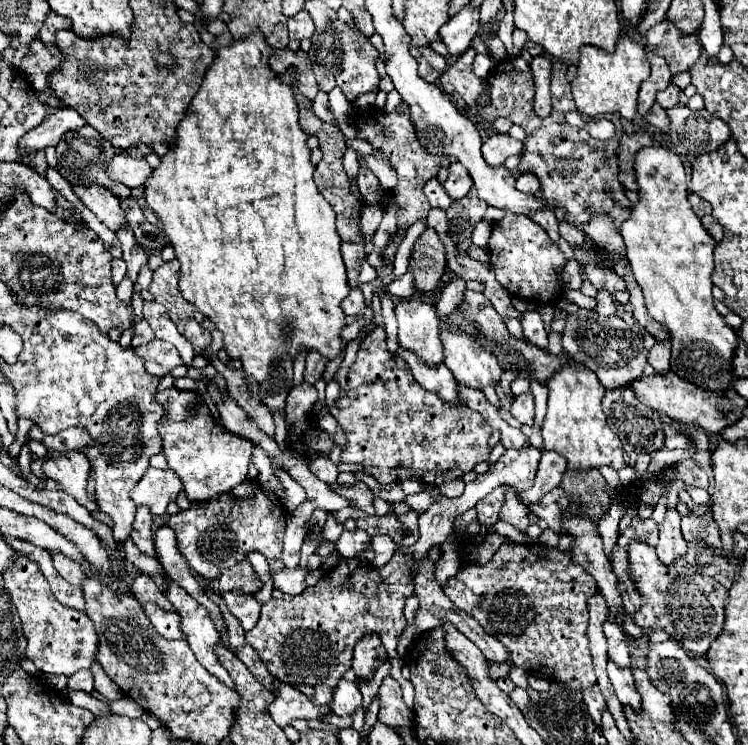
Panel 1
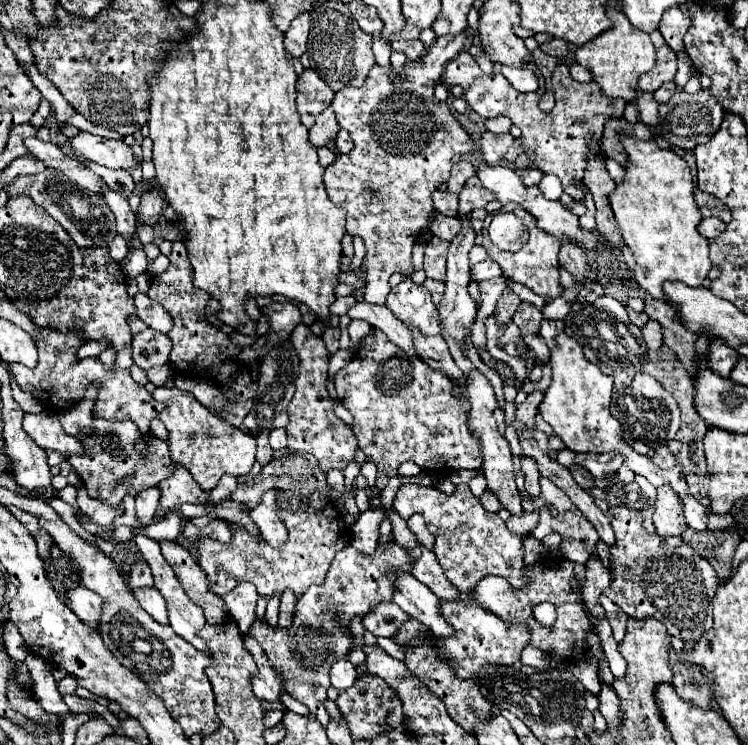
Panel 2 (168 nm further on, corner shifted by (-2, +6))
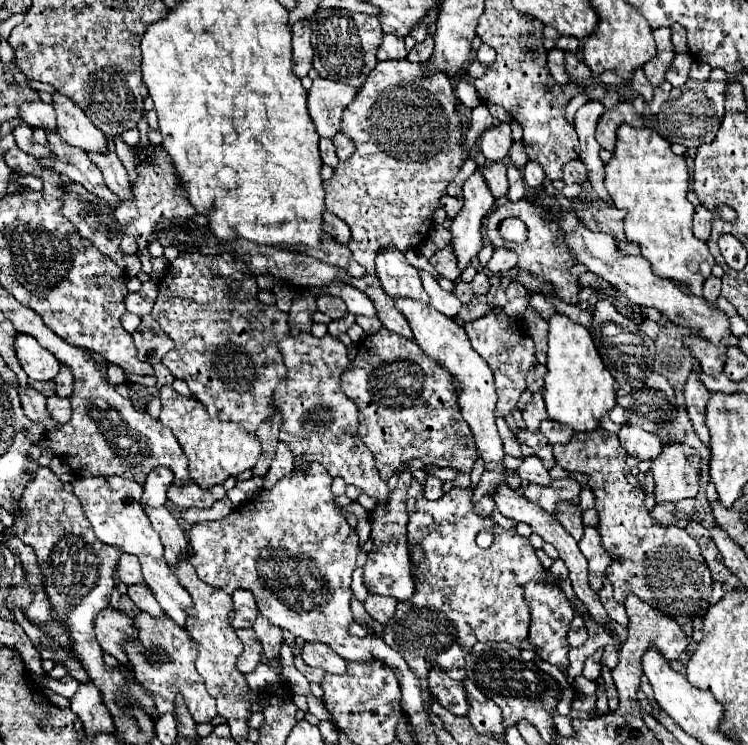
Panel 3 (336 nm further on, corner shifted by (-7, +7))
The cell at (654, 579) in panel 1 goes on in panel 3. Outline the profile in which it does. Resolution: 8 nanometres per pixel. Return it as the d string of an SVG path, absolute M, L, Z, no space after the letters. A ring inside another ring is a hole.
M601 426L593 432L579 432L571 438L571 442L555 444L553 456L563 470L589 476L587 486L595 494L595 510L599 514L599 534L601 534L603 546L607 548L607 552L613 560L607 570L607 576L613 584L615 600L623 604L625 594L635 592L645 602L651 602L651 606L655 606L657 610L663 610L663 614L667 614L669 618L675 618L675 622L681 622L681 626L687 622L693 622L693 618L697 614L705 614L705 610L709 608L709 596L711 596L711 574L701 556L699 544L695 542L695 538L691 538L687 534L687 530L679 530L673 526L663 528L661 524L657 524L653 520L651 512L643 504L645 492L639 486L631 486L624 475L624 471L627 469L627 450L621 446L617 434L607 432Z

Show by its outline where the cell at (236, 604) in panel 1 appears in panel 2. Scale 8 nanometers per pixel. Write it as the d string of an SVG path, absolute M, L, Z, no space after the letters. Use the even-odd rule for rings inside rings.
M240 583L232 591L228 591L224 599L230 607L230 615L234 615L234 621L238 623L238 629L246 635L252 621L256 619L256 587L252 583Z

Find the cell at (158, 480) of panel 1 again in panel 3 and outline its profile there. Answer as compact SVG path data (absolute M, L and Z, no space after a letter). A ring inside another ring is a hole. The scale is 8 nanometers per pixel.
M189 482L187 486L175 486L175 484L171 484L171 490L167 492L169 502L173 502L175 506L181 506L181 508L191 508L191 506L211 508L223 496L225 496L223 486L213 486L213 488L203 490L195 482Z

